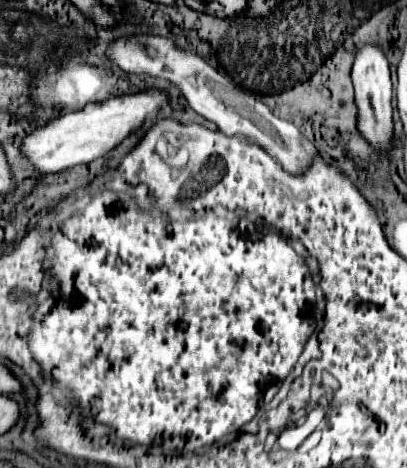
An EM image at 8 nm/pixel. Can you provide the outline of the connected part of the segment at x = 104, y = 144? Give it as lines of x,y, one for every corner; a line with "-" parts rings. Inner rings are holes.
145,91
137,95
123,95
117,99
107,99
101,103
85,105
81,111
61,115
49,123
33,129
19,147
19,155
25,163
33,165
41,175
61,173
79,163
91,163
97,157
103,157
109,149
119,145
133,129
137,129
147,117
155,115
165,103
165,93

